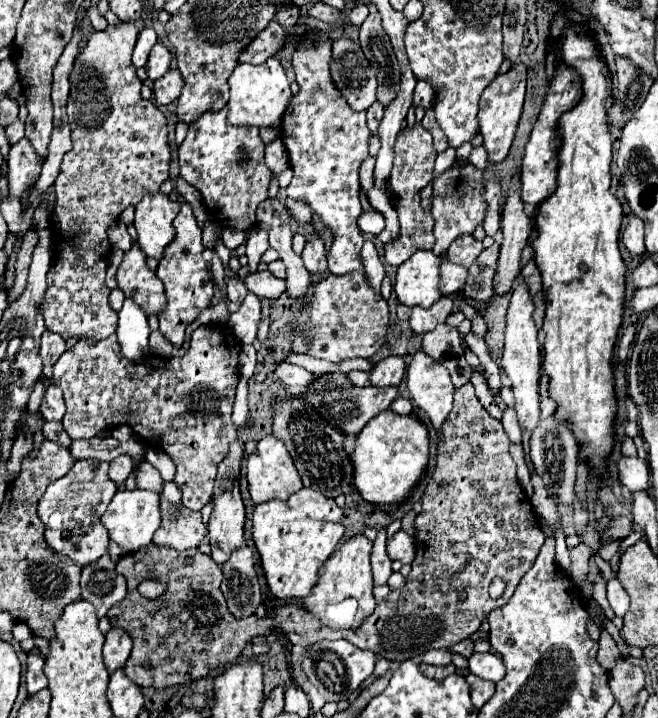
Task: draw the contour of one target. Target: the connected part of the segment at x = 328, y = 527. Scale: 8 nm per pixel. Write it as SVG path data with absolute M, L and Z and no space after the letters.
M268 500L254 508L252 532L268 588L276 598L286 600L310 594L310 588L316 584L318 570L332 556L338 540L342 538L344 526L340 522L312 520L290 508L286 502Z

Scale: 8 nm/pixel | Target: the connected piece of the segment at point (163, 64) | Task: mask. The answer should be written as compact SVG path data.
M156 44L150 52L150 58L146 62L146 72L148 72L148 80L156 82L158 78L162 78L166 74L166 70L170 68L172 62L172 54L164 44Z

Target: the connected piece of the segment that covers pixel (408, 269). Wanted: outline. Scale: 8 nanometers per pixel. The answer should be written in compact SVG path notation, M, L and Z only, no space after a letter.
M418 250L404 264L398 266L394 290L406 306L432 306L442 298L440 292L440 264L444 256L432 250Z

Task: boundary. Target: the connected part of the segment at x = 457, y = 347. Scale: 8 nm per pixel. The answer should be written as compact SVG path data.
M440 324L432 332L426 332L422 336L422 350L448 368L454 386L470 380L472 366L464 360L464 346L456 328Z

